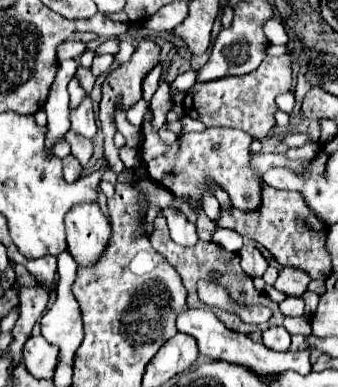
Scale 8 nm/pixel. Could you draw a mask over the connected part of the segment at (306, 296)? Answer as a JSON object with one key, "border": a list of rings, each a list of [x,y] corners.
{"border":[[[306,291],[303,295],[302,298],[305,302],[305,316],[310,316],[314,314],[318,307],[319,303],[319,296],[313,292]]]}

